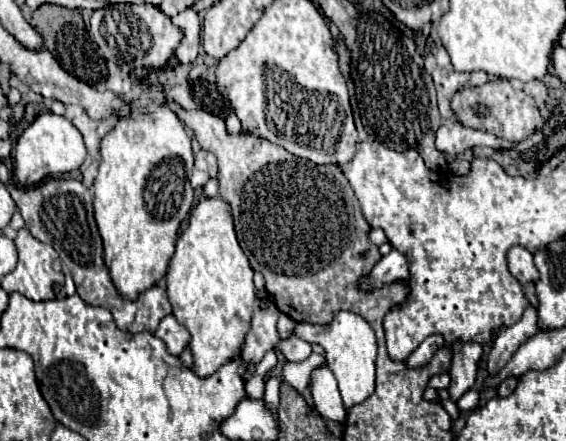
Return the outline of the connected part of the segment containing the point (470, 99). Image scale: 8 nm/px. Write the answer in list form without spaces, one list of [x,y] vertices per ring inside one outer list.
[[[506,79],[490,81],[480,87],[464,87],[456,91],[450,105],[462,125],[470,129],[494,133],[496,137],[508,139],[512,143],[524,141],[526,137],[530,137],[534,131],[542,129],[544,125],[544,119],[536,107],[536,101],[522,89],[514,89]]]

